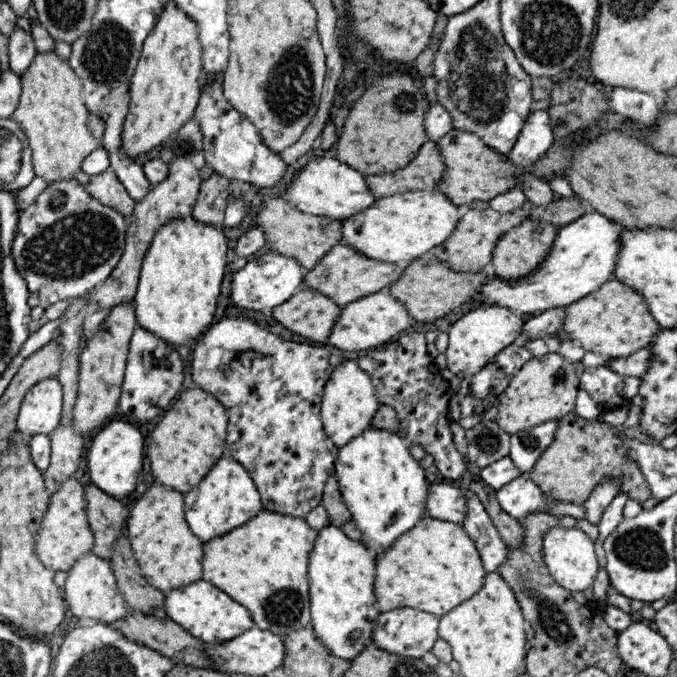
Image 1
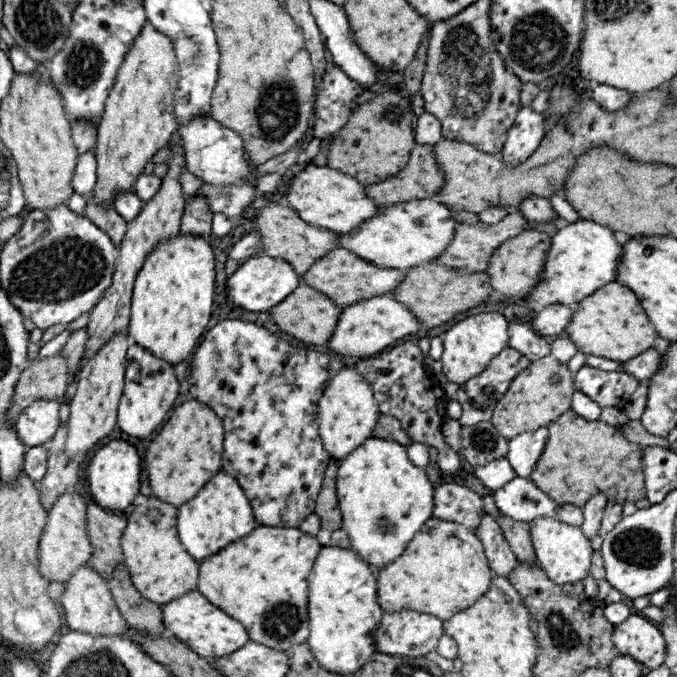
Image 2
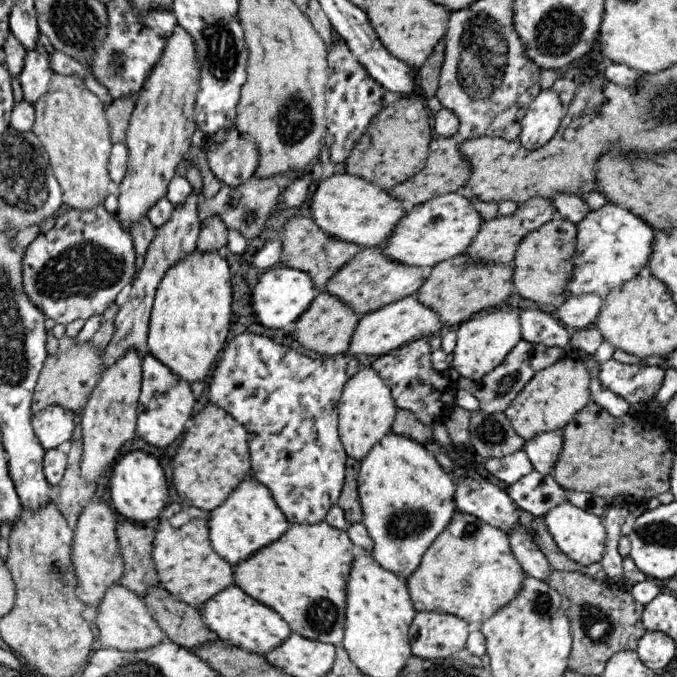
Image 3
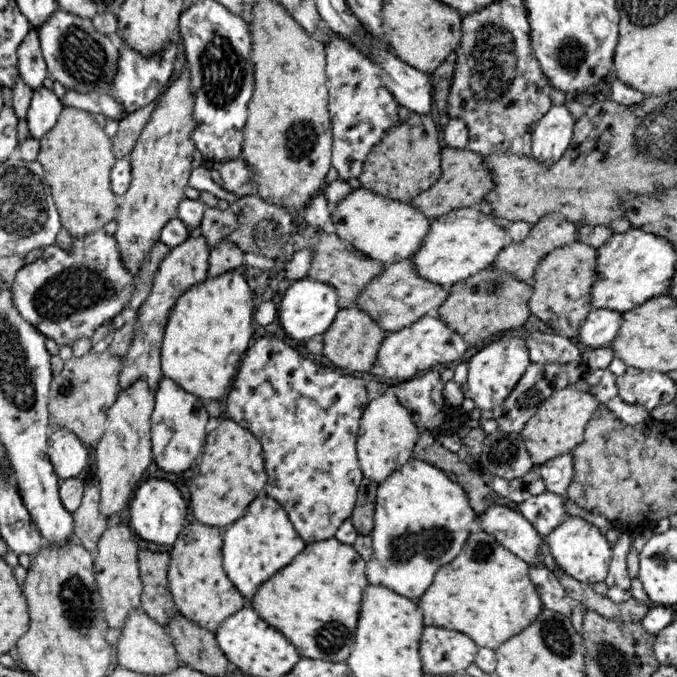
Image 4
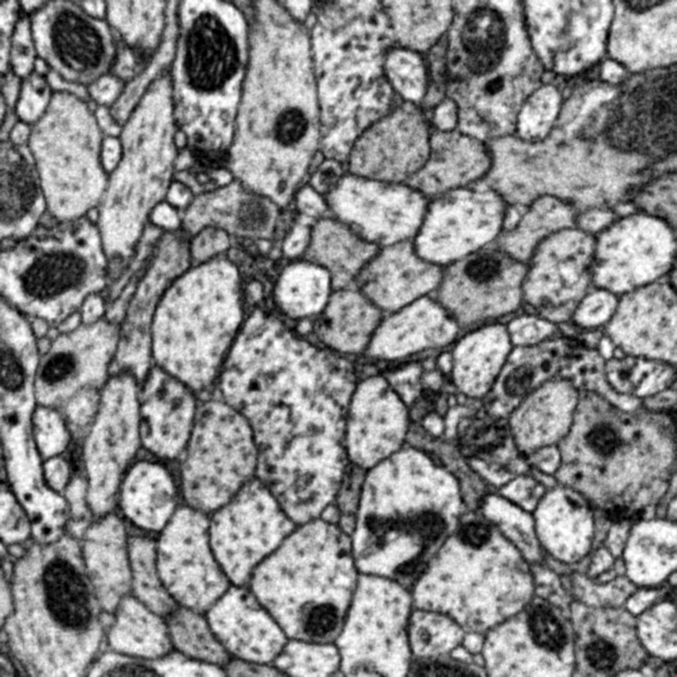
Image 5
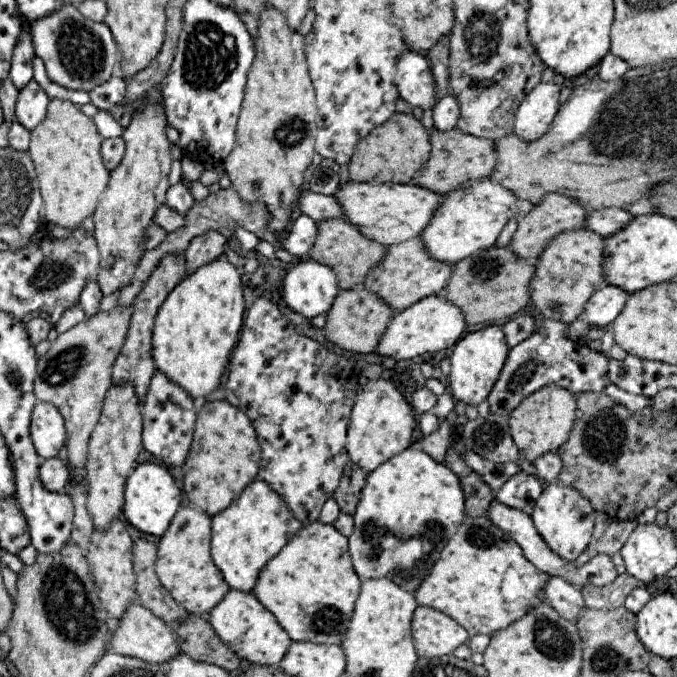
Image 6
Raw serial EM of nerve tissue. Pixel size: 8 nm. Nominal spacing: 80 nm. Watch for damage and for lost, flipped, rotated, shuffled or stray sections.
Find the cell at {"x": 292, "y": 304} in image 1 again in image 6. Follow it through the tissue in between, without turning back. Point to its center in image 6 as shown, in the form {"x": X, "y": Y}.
{"x": 356, "y": 319}

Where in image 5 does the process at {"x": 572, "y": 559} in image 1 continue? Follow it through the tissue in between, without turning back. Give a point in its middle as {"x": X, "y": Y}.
{"x": 563, "y": 524}

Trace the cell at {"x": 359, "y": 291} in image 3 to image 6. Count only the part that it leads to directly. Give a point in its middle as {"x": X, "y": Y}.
{"x": 406, "y": 274}

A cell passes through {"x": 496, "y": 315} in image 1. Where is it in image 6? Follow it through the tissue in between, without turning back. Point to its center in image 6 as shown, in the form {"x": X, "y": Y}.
{"x": 475, "y": 363}

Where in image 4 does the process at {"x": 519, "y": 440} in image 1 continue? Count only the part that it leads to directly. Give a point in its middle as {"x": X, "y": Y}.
{"x": 556, "y": 476}

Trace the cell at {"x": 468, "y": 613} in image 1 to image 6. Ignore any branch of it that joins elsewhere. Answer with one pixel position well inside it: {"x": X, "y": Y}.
{"x": 539, "y": 657}

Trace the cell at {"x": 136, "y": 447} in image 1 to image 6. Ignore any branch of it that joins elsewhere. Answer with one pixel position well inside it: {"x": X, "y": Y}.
{"x": 151, "y": 496}

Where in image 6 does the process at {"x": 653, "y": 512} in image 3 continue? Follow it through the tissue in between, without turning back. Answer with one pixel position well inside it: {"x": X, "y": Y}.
{"x": 651, "y": 551}

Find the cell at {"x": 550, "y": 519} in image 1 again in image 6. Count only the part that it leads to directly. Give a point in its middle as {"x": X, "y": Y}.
{"x": 609, "y": 642}

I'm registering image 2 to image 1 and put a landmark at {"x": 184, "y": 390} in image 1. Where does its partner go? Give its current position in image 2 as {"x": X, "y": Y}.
{"x": 179, "y": 402}

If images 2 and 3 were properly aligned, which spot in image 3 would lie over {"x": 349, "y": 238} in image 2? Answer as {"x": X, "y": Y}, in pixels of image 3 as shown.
{"x": 364, "y": 243}

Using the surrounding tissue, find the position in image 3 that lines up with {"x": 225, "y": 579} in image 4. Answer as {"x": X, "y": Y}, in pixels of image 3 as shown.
{"x": 214, "y": 558}

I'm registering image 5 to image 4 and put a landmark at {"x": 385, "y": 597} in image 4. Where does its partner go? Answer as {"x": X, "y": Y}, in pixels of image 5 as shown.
{"x": 371, "y": 579}

